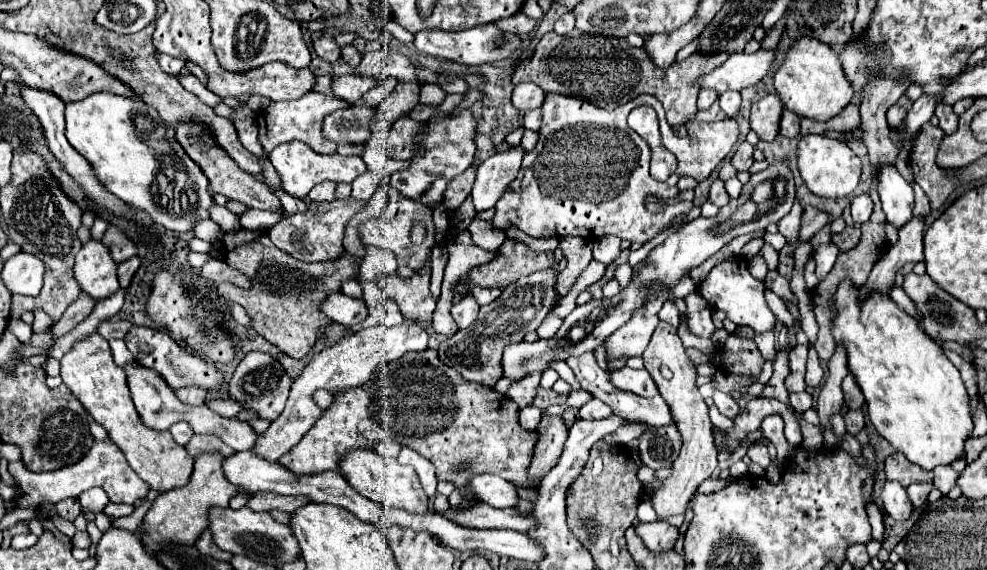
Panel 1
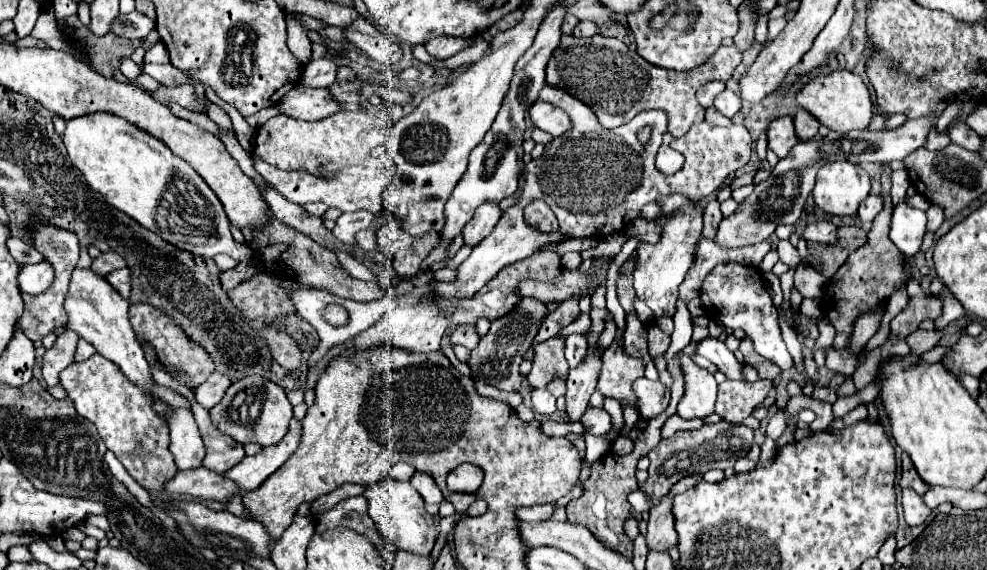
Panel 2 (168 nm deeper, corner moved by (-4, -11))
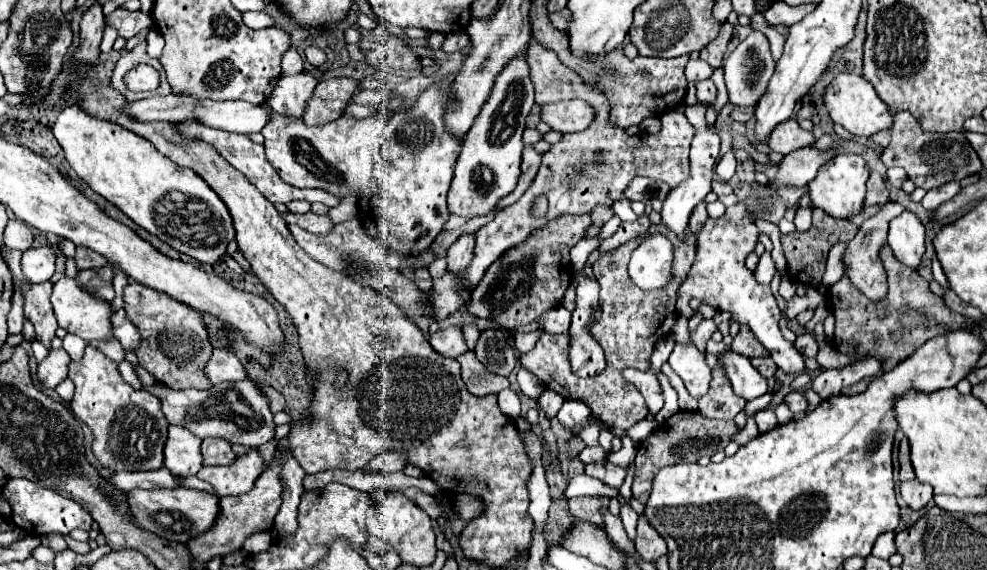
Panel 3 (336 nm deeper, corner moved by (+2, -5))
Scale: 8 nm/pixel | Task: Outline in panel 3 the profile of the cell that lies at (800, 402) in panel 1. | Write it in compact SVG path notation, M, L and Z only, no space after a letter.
M790 391L784 397L784 403L790 407L792 413L806 413L808 411L808 399L802 395L802 391Z

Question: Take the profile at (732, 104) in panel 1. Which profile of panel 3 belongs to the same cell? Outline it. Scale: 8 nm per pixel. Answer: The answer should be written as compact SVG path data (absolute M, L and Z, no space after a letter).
M704 79L696 83L696 97L702 103L712 103L716 99L716 85L712 83L712 79Z

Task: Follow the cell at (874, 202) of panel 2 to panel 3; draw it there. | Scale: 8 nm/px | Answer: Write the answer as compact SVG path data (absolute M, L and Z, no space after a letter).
M872 171L868 179L868 193L866 193L866 205L884 205L888 201L888 187L880 173Z

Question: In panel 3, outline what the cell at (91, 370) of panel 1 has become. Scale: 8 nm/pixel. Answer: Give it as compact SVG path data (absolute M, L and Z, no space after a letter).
M90 345L86 347L84 357L80 361L70 363L68 377L76 385L76 393L74 399L70 401L70 409L78 419L82 419L92 429L92 453L102 467L110 471L152 471L164 465L164 443L168 435L168 423L162 413L162 403L152 393L128 385L120 377L118 365L112 359L108 359L102 351Z

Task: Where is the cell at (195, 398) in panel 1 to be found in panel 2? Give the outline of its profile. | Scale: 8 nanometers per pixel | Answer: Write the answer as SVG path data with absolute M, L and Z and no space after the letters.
M214 371L202 385L198 385L194 389L194 395L196 395L196 401L204 409L212 409L218 401L222 401L228 387L230 387L230 379L226 375L220 375L218 371Z

